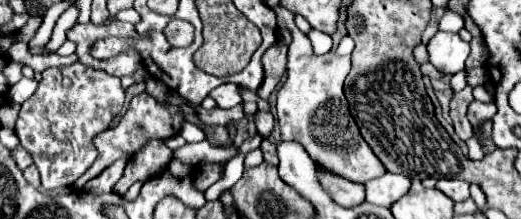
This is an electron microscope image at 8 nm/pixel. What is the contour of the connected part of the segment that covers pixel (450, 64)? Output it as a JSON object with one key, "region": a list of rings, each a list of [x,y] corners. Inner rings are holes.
{"region":[[[437,32],[427,44],[429,62],[443,74],[457,74],[465,70],[465,60],[469,52],[469,44],[463,42],[459,34],[451,32]]]}

